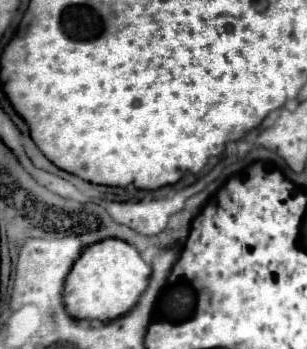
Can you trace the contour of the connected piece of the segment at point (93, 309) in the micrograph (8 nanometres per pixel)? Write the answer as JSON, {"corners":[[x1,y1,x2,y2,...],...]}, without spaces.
{"corners":[[108,238,88,246,82,256,74,262,66,286,64,304,72,318,76,320,100,320,110,322,124,316,142,296,148,286,150,266,140,258,138,250,118,238]]}

